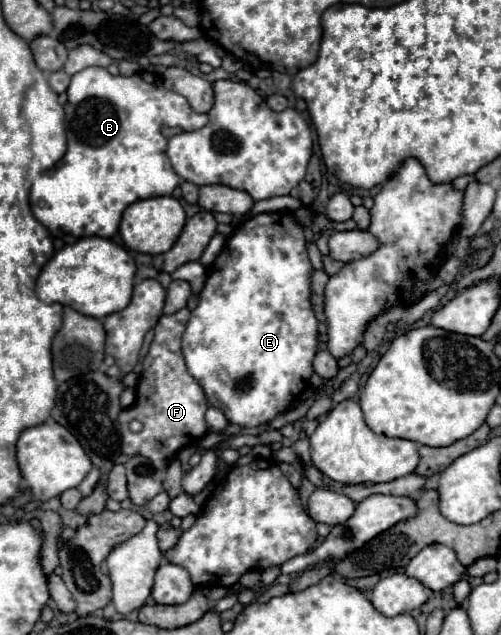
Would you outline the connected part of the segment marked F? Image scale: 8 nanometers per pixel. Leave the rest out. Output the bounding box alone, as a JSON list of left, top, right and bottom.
[119,308,209,470]

